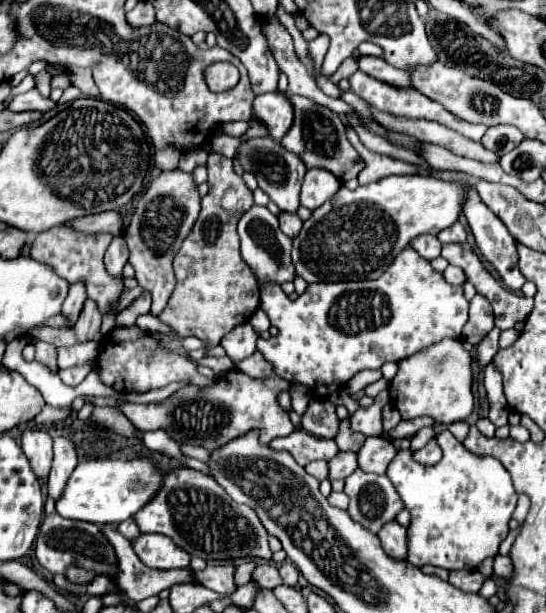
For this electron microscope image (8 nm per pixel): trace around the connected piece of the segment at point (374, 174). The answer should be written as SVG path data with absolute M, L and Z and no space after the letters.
M347 129L347 137L351 141L351 145L357 149L357 153L361 155L363 163L365 163L365 169L359 173L359 185L367 185L371 181L379 181L383 177L389 177L389 175L415 175L417 169L405 161L399 161L399 159L393 159L393 157L387 157L387 155L379 155L379 153L373 153L369 151L357 137L355 131Z

